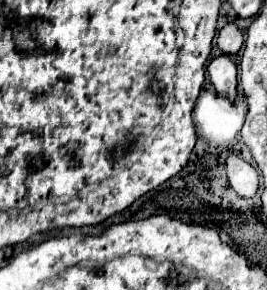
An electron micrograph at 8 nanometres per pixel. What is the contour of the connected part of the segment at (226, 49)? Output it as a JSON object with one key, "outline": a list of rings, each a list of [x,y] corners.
{"outline":[[[228,23],[220,29],[218,33],[218,47],[222,53],[228,53],[228,55],[236,55],[240,51],[244,43],[244,37],[240,33],[240,29],[236,27],[236,23]]]}

